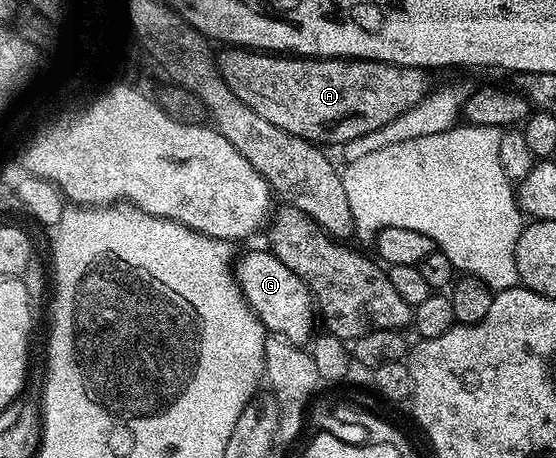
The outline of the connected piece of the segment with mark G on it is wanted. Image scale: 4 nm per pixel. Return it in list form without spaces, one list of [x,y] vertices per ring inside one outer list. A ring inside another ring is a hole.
[[[270,250],[247,252],[244,256],[242,253],[234,265],[234,270],[243,297],[258,314],[268,333],[285,336],[293,344],[300,346],[306,345],[312,339],[316,331],[315,320],[317,324],[316,300],[306,282],[297,274],[293,274],[293,270],[289,270],[289,266],[281,262],[281,258],[274,256]]]

